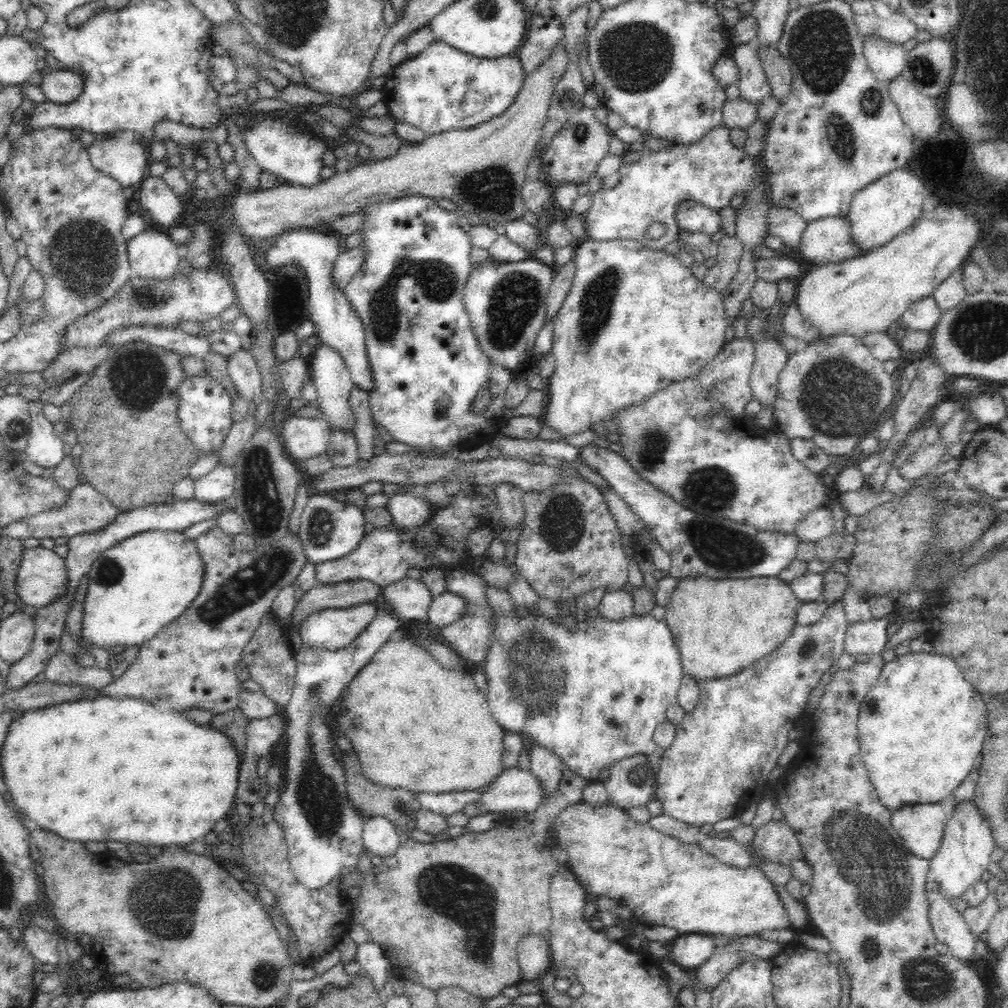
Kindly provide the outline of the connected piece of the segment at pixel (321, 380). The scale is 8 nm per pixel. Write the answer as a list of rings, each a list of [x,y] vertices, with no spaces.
[[[320,343],[313,350],[309,366],[312,369],[310,371],[310,380],[312,380],[318,394],[318,408],[321,414],[329,420],[331,427],[342,429],[342,431],[352,431],[353,433],[355,418],[350,408],[349,397],[355,385],[344,360],[336,350],[324,343]]]

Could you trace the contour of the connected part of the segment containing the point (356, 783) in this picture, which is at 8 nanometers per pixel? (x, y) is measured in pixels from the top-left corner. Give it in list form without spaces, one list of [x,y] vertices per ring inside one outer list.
[[[355,753],[343,754],[342,766],[345,772],[345,779],[347,782],[347,793],[350,802],[356,808],[356,811],[361,814],[362,818],[378,817],[382,816],[396,827],[396,833],[400,836],[401,843],[411,839],[409,830],[415,830],[416,826],[413,824],[413,815],[421,810],[420,802],[417,802],[414,793],[404,790],[403,788],[396,788],[389,786],[380,786],[375,782],[372,782],[363,772],[360,766],[360,761]]]

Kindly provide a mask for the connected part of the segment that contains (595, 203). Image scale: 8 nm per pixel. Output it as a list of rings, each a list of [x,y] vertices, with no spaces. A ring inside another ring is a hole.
[[[724,125],[716,126],[716,129],[712,129],[698,142],[685,145],[675,143],[673,147],[666,150],[651,150],[644,146],[639,150],[639,156],[641,157],[630,164],[622,164],[619,168],[620,180],[615,187],[601,189],[592,194],[591,207],[583,216],[588,238],[603,241],[633,240],[652,250],[662,251],[666,244],[676,240],[678,232],[681,230],[674,218],[680,202],[691,200],[719,213],[726,206],[730,206],[733,196],[736,194],[743,196],[752,192],[758,182],[758,179],[754,181],[754,170],[758,160],[748,155],[744,146],[732,145],[730,129]],[[653,222],[665,224],[666,231],[658,240],[652,241],[644,237],[644,232]]]

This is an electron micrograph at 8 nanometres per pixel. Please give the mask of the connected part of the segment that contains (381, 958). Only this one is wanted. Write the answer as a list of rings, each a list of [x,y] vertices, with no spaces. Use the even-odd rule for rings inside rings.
[[[372,941],[358,945],[356,961],[359,962],[361,970],[372,978],[376,990],[382,990],[388,980],[386,968],[389,965],[383,947]]]

